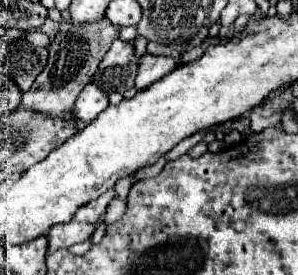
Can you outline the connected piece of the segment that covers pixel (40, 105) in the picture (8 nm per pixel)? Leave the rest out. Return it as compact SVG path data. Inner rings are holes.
M106 16L98 22L88 24L72 24L72 30L66 34L56 34L50 44L50 56L44 70L34 80L32 88L22 96L22 108L32 108L42 114L50 116L70 116L74 102L86 84L94 78L98 64L102 62L104 54L112 46L112 42L120 36L120 26L114 26Z

